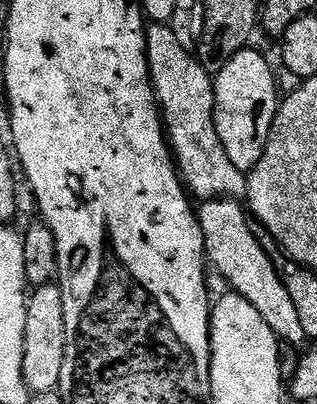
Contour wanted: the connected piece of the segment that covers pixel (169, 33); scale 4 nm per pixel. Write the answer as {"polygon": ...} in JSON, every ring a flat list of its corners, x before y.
{"polygon":[[150,24,146,29,146,57,150,67,150,81,158,99,158,107,162,113,162,122,172,149,174,163,186,185,189,195,205,202,210,200,241,201,246,195,247,173,236,170,228,154,224,154,224,146,220,142,220,134,216,134,214,125,214,76,204,70,195,53,184,50,176,34,169,24]]}

